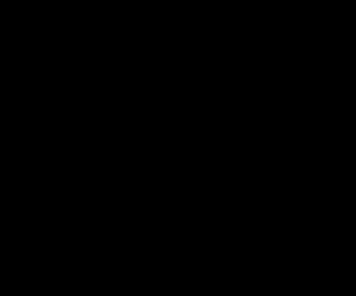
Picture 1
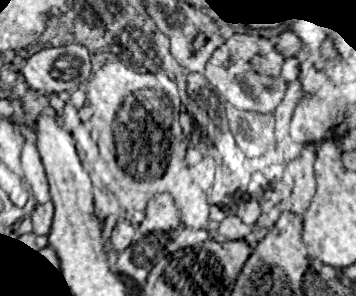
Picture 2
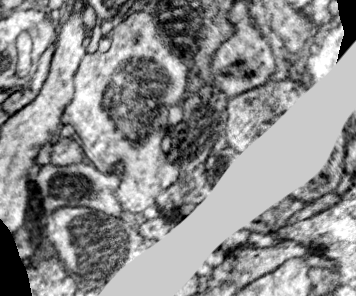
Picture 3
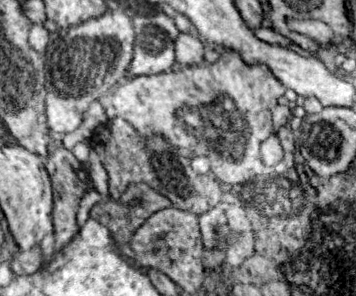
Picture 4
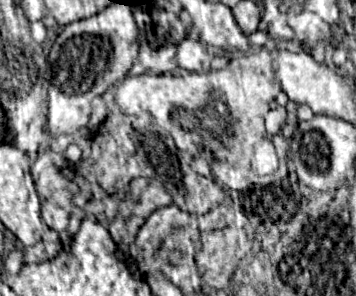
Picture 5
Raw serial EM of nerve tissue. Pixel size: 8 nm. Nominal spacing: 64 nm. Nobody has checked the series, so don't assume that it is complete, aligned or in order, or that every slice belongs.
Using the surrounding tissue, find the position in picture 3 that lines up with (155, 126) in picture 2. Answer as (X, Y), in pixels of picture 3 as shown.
(146, 95)

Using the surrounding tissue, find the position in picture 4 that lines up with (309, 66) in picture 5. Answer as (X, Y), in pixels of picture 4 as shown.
(319, 69)

